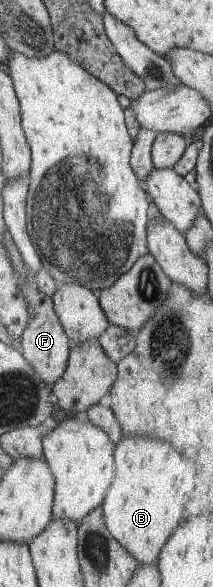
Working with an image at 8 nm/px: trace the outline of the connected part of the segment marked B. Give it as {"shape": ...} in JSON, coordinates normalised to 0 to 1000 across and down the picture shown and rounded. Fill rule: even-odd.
{"shape":[[[577,743],[545,756],[540,773],[535,819],[479,859],[502,896],[559,927],[634,945],[653,961],[742,964],[746,944],[793,922],[793,913],[850,893],[897,838],[915,835],[915,794],[793,753],[737,746]],[[690,777],[718,777],[709,784],[756,784],[756,804],[718,804],[728,797],[681,790],[681,784],[700,784]]]}

